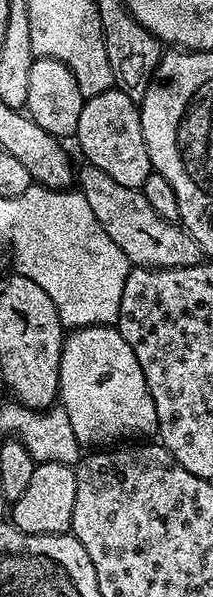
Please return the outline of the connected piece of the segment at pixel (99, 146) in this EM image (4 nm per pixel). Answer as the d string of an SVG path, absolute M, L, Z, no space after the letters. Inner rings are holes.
M108 89L94 98L83 100L76 141L82 144L82 149L86 152L85 160L89 164L106 171L124 187L141 190L142 184L146 182L142 173L122 173L122 169L130 165L130 161L122 161L122 157L130 157L130 153L138 153L138 149L146 145L139 117L139 102L128 99L128 95L124 95L119 89Z

